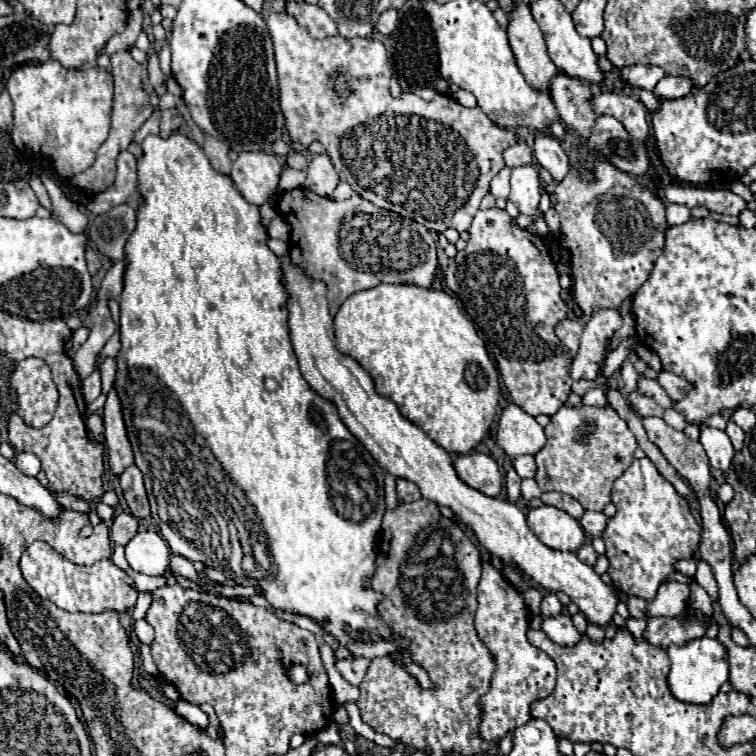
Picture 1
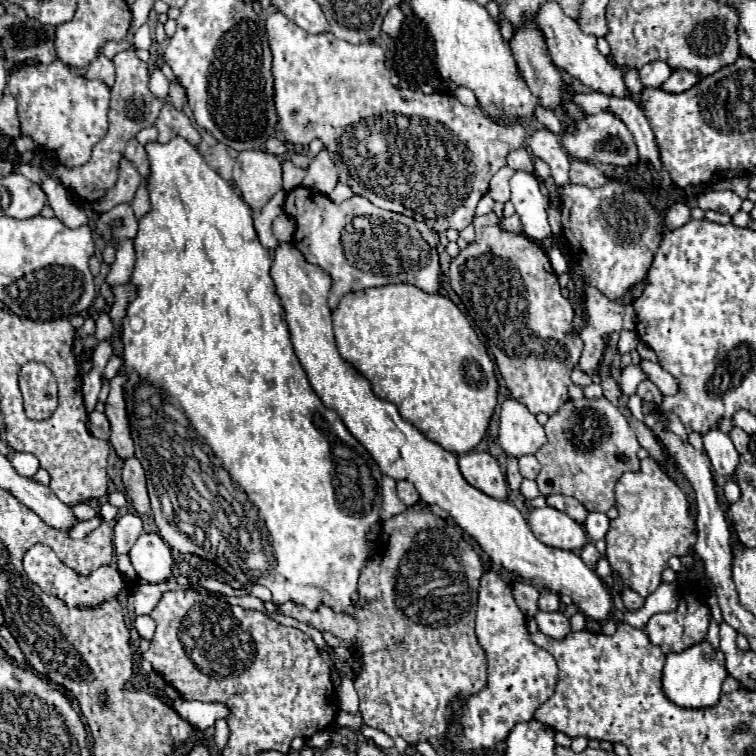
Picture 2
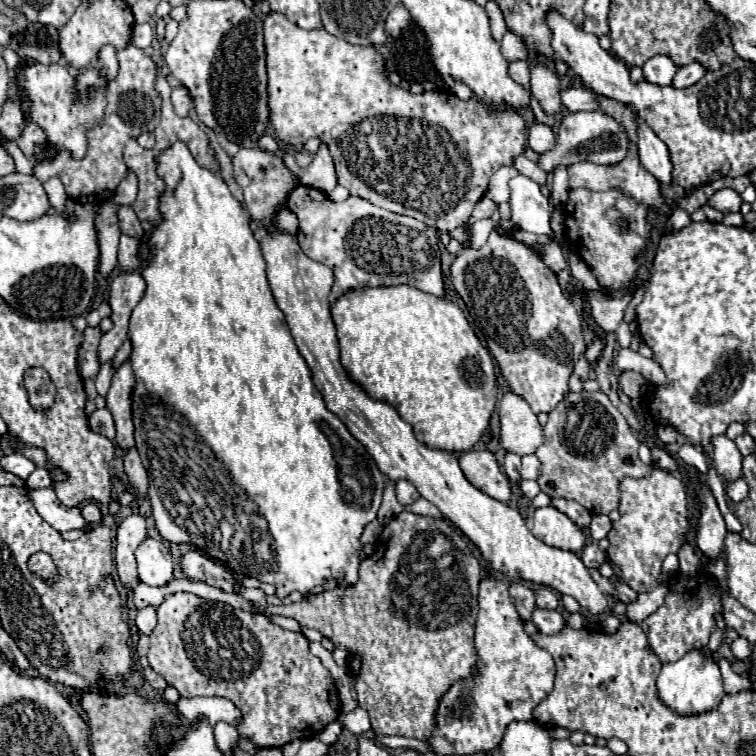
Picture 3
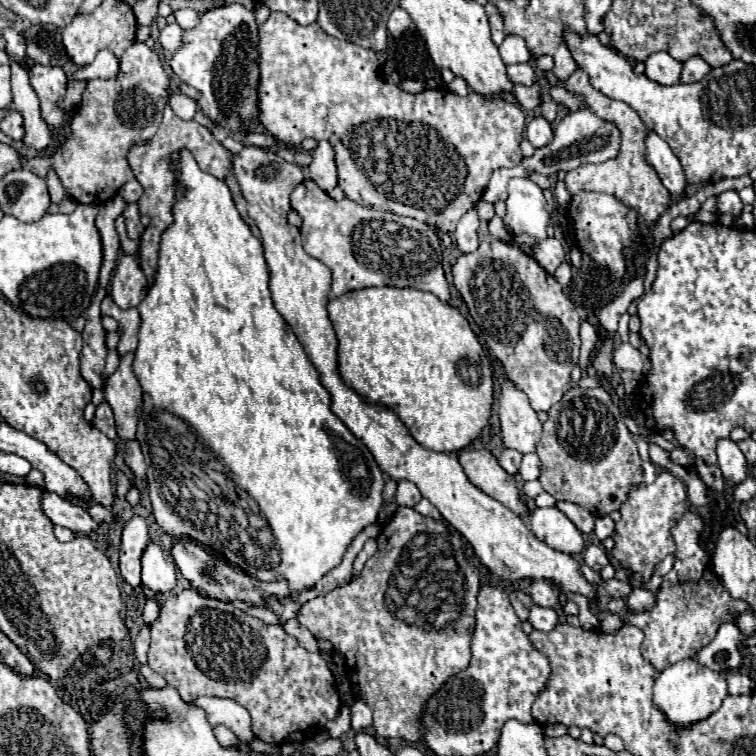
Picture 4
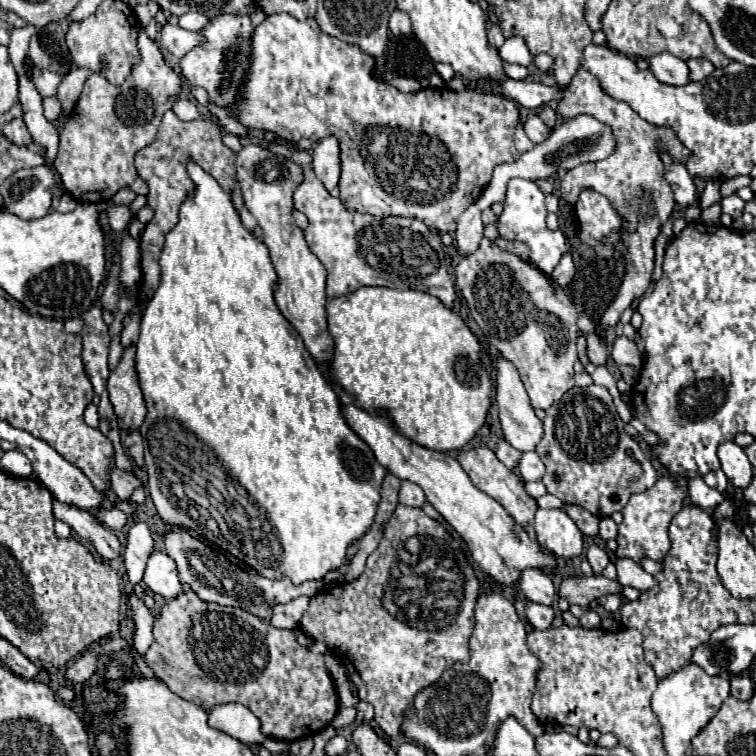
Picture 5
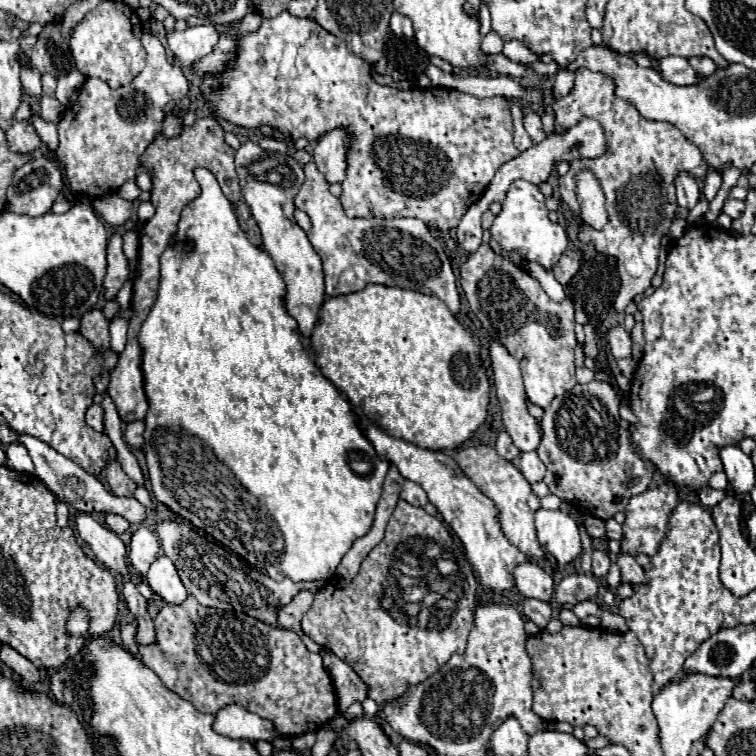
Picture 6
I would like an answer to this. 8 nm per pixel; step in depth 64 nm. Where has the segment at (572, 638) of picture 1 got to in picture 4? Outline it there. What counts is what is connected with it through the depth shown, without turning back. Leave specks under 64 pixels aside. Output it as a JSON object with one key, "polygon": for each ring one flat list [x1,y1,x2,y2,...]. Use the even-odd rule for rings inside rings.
{"polygon":[[532,606,528,622,542,632,550,632,558,624,558,614,552,608,542,608,542,606]]}

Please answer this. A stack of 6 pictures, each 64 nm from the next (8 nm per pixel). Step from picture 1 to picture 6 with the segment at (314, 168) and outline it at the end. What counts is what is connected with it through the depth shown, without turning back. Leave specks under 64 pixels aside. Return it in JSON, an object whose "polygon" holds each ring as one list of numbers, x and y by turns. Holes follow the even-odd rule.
{"polygon":[[336,128,326,132,314,146,314,162,330,184,342,182,346,176,346,154,350,148,350,138,352,134,346,128]]}

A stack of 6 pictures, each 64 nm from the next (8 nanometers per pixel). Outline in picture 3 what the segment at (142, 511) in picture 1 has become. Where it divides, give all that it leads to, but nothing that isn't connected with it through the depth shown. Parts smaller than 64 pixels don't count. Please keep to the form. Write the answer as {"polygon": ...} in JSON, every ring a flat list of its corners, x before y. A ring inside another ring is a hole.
{"polygon":[[128,448,126,450,126,454,124,454,124,470,126,470,128,478,130,478,130,486,132,486,134,494,146,496,148,476,146,476,146,470,142,466,142,460,140,460,136,448]]}

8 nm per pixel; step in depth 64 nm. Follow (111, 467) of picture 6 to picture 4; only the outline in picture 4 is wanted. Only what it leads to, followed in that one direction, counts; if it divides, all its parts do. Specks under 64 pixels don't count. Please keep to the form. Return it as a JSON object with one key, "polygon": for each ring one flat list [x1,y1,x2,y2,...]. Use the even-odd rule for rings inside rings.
{"polygon":[[118,472,118,474,116,474,116,496,118,496,118,498,124,498,124,496,126,496,126,492,128,492,130,488,132,488,130,478,128,478,126,474]]}

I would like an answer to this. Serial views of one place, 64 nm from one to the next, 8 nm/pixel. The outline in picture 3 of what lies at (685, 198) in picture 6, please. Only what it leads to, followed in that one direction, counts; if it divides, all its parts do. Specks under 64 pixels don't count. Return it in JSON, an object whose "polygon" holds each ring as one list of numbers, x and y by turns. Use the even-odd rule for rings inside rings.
{"polygon":[[638,118,638,152,640,162,648,172,652,172,664,186,672,184,672,160,668,154,668,146,644,124,644,120]]}

